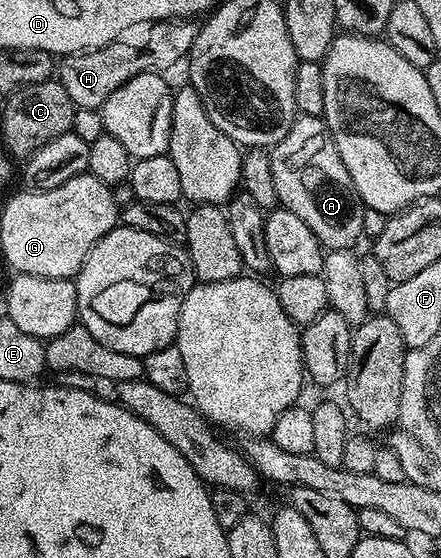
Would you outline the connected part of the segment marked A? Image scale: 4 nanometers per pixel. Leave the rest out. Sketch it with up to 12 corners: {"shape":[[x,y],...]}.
{"shape":[[325,120],[270,149],[279,206],[353,250],[364,206]]}

